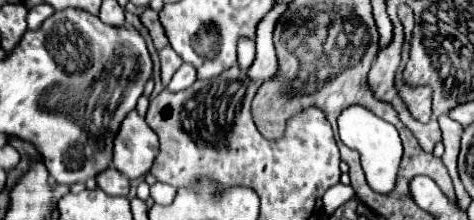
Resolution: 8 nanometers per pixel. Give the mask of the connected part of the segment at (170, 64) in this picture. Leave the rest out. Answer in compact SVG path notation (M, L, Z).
M165 47L159 51L159 59L161 59L161 83L167 85L169 79L173 77L173 73L179 69L179 65L183 63L181 57L177 57L177 53L171 47Z

